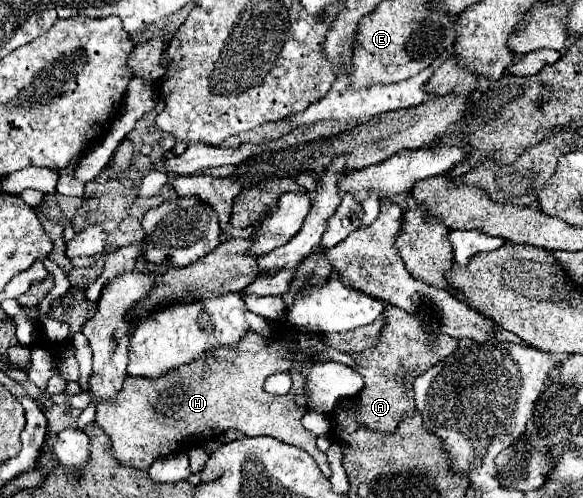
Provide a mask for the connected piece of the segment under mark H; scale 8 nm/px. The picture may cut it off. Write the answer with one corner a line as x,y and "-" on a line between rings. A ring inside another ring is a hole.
275,322
275,334
273,338
263,338
261,334
249,332
243,336
243,340
239,342
237,348
225,348
225,350
217,350
215,356
205,358
203,360
195,360
193,364
181,366
161,378
135,378
135,376
127,376
125,384
121,388
121,394
117,394
117,402
109,404
109,402
97,402
97,418
95,422
111,436
113,440
113,452
115,458
121,462
121,466
129,466
129,468
141,468
147,470
151,466
153,460
167,456
169,452
179,452
185,444
185,450
193,448
193,446
201,446
203,442
221,436
225,430
235,428
247,436
273,436
285,444
293,444
303,448
307,454
311,454
317,462
317,466
321,468
321,472
329,478
331,476
331,468
327,462
327,454
319,452
319,448
315,446
315,434
311,434
307,428
303,428
301,418
305,416
307,408
305,408
305,396
303,396
303,384
305,378
303,374
299,374
299,370
293,370
293,360
297,362
323,362
327,360
323,354
311,352
311,350
301,350
295,344
295,334
291,336
291,326
287,322
-
290,371
292,386
287,394
280,396
271,396
267,392
263,392
263,380
269,374
277,374

